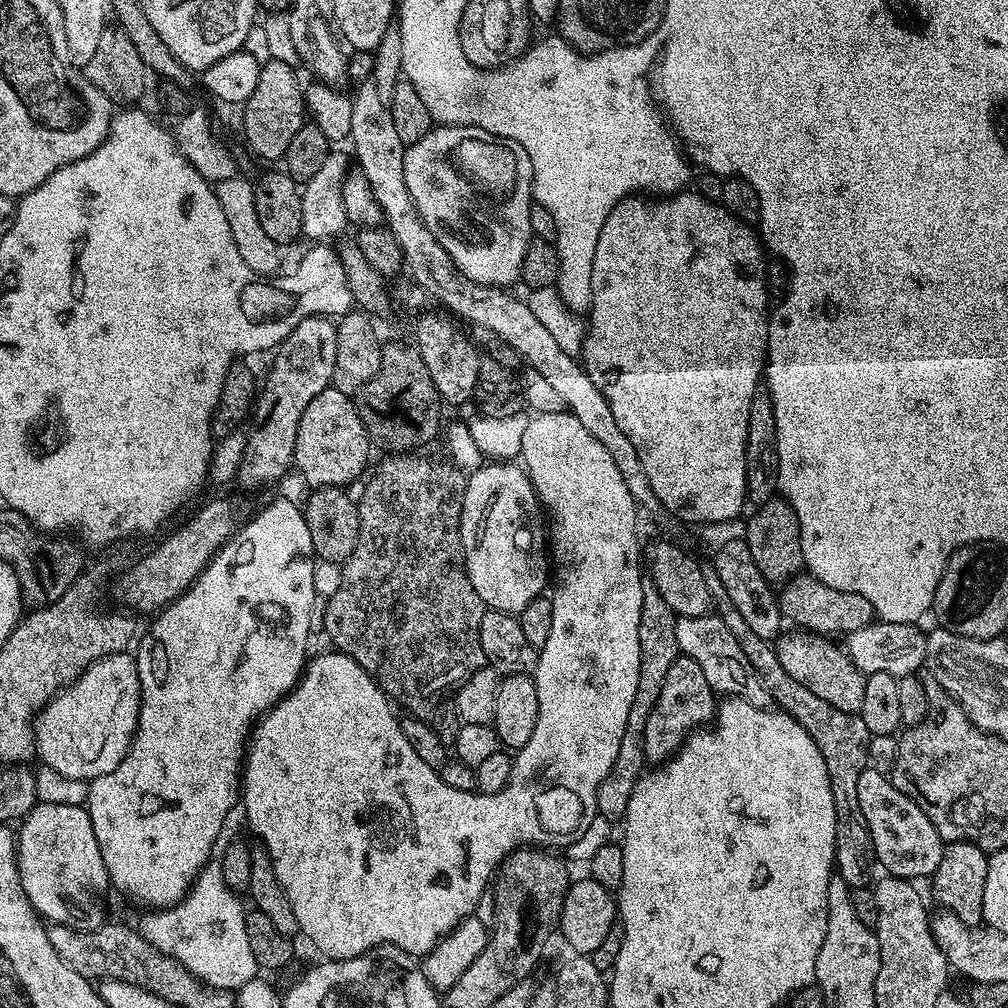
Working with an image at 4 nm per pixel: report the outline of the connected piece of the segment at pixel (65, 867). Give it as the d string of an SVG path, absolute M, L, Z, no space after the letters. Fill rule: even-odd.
M37 803L36 809L22 821L24 829L18 832L18 863L20 879L33 908L45 921L78 930L94 930L105 923L104 895L110 892L108 871L102 862L102 850L98 850L98 838L94 838L94 826L84 806L58 806ZM40 864L35 872L32 867Z

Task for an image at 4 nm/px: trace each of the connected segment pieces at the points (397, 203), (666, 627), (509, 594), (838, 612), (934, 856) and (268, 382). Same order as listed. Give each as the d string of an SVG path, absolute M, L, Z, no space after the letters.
M391 26L386 30L381 44L376 47L374 55L371 57L366 78L355 85L357 88L352 96L352 113L350 114L350 145L352 144L353 150L356 151L356 160L360 163L357 164L358 170L366 178L378 206L382 206L386 229L397 239L398 246L401 247L401 256L404 258L403 267L406 272L412 275L409 276L411 283L423 288L431 299L433 296L438 303L449 308L453 312L453 314L451 313L453 317L461 316L462 319L469 320L476 328L484 328L487 332L493 332L498 339L512 347L513 353L519 359L521 356L528 363L527 367L531 371L542 374L542 378L546 378L548 385L561 395L565 409L572 412L574 418L578 418L578 422L582 422L582 426L586 426L586 430L590 430L590 434L594 434L594 438L598 438L598 442L602 442L602 447L610 453L610 458L614 458L614 463L618 465L618 474L622 474L622 478L626 478L626 490L630 490L630 498L634 498L637 509L644 511L645 508L650 515L663 517L665 515L664 507L658 494L654 494L654 486L650 486L650 478L646 478L646 470L642 466L642 458L638 458L638 450L634 450L634 442L630 442L630 438L626 438L626 434L622 434L622 429L618 427L614 413L610 411L610 402L604 397L602 390L598 390L598 386L594 386L594 382L590 382L583 363L575 355L562 350L554 342L553 335L538 322L537 318L534 318L534 315L530 314L527 303L521 297L519 300L516 296L507 296L509 293L505 289L491 288L489 284L479 284L460 275L452 264L450 254L446 254L446 250L442 250L442 246L434 238L434 234L430 234L430 230L422 222L420 211L416 209L410 198L410 190L404 173L404 149L406 145L402 142L402 138L398 138L398 130L394 126L394 118L392 117L394 90L402 80L401 66L402 38L399 27Z
M651 582L645 583L642 594L642 618L638 638L640 639L640 677L638 678L638 694L634 694L634 706L630 706L630 714L626 718L626 734L622 734L622 746L618 746L618 758L614 758L614 766L610 766L610 774L598 786L596 810L608 821L623 821L626 806L630 806L630 794L634 794L634 786L640 780L646 768L644 759L644 731L650 718L650 710L654 702L658 702L658 694L662 690L662 682L670 671L670 662L681 655L676 637L677 615L666 606L662 594Z
M484 462L476 473L468 476L468 485L462 498L460 541L464 547L464 568L468 572L470 586L474 586L478 598L482 598L485 609L518 614L526 610L526 606L530 606L534 598L545 595L550 584L546 520L542 515L542 505L536 497L534 486L519 463Z
M797 574L781 588L778 597L783 619L793 620L796 623L793 625L821 636L840 638L854 630L862 630L862 626L870 626L877 619L874 606L862 598L862 594L834 590L834 586L826 586L826 582L811 574Z
M875 766L861 770L856 783L856 801L860 807L860 817L870 830L875 863L879 867L881 864L887 875L920 882L923 876L925 879L935 874L938 862L942 862L946 842L938 834L934 822L926 818L918 802L902 794L902 790L898 790L898 786L894 786L891 779Z
M308 316L298 326L294 326L291 334L275 349L272 369L268 377L262 380L254 405L254 421L252 432L247 433L246 450L242 454L242 462L236 471L235 483L244 488L268 488L276 484L294 468L296 458L296 439L298 438L298 422L302 422L302 414L322 390L332 383L334 374L334 354L336 353L336 324L327 316Z

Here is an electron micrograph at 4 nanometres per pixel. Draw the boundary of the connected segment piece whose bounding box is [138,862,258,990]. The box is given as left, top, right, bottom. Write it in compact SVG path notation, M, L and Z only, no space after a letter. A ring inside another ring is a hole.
M209 862L197 874L183 900L168 908L149 911L138 928L150 946L162 950L164 956L182 962L182 966L202 982L237 990L258 976L254 950L250 950L246 935L246 908L240 905L240 900L226 882L222 866Z

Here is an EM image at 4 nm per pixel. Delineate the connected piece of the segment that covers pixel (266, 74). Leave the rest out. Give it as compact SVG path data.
M273 58L261 63L258 86L254 86L254 94L250 94L242 106L244 136L249 146L264 160L283 161L286 146L290 146L294 134L298 134L306 122L305 89L302 84L300 88L300 80L294 69L291 63Z

